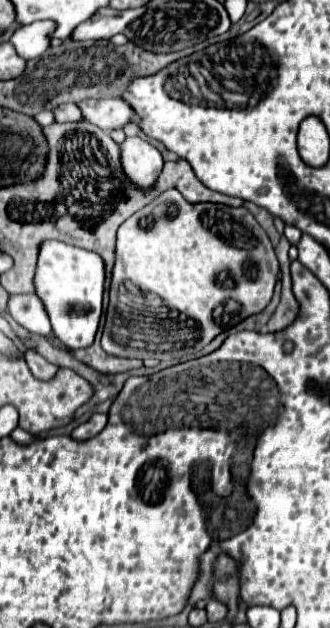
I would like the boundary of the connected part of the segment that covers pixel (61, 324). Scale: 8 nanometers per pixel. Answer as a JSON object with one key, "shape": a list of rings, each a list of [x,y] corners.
{"shape":[[[44,242],[38,256],[36,270],[36,294],[44,302],[44,308],[52,322],[52,332],[68,348],[88,348],[94,342],[102,316],[102,298],[106,282],[104,260],[90,250],[74,248],[64,242]]]}

